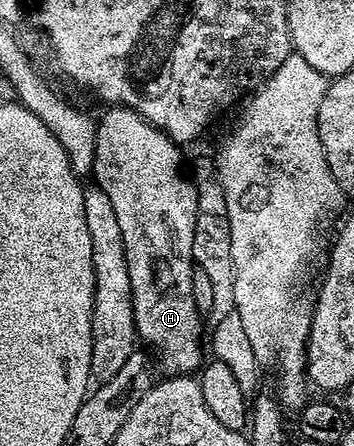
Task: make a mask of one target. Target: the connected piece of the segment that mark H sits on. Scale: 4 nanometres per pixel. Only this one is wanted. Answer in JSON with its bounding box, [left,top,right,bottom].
[92,105,203,376]

